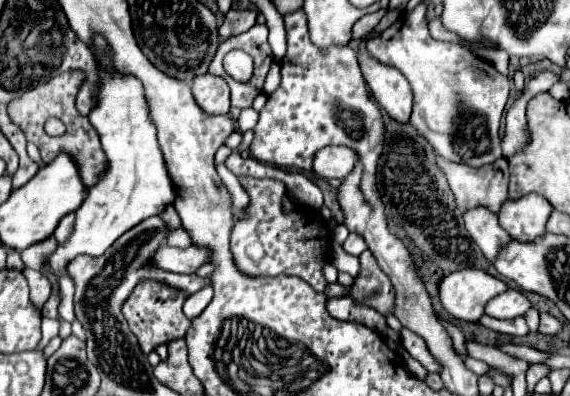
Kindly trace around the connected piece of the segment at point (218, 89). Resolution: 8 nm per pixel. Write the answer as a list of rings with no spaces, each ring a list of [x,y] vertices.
[[[210,73],[196,77],[192,81],[192,95],[208,115],[226,115],[230,111],[230,89],[222,77]]]

